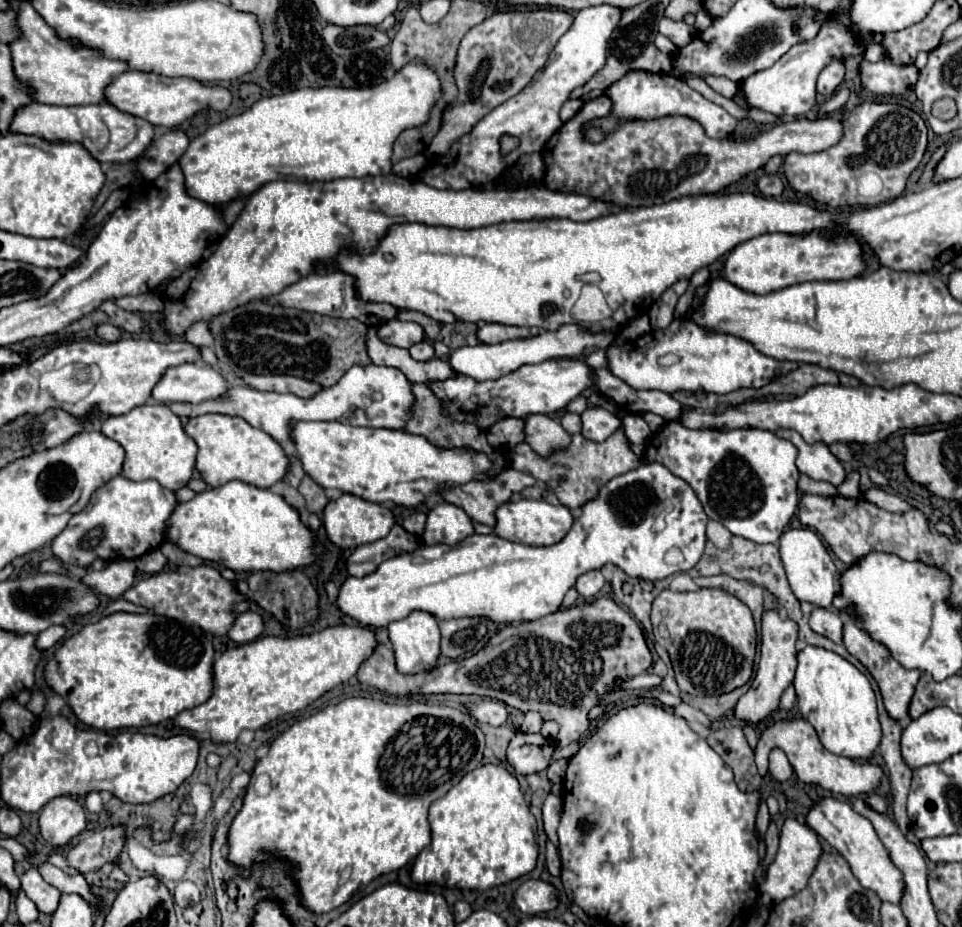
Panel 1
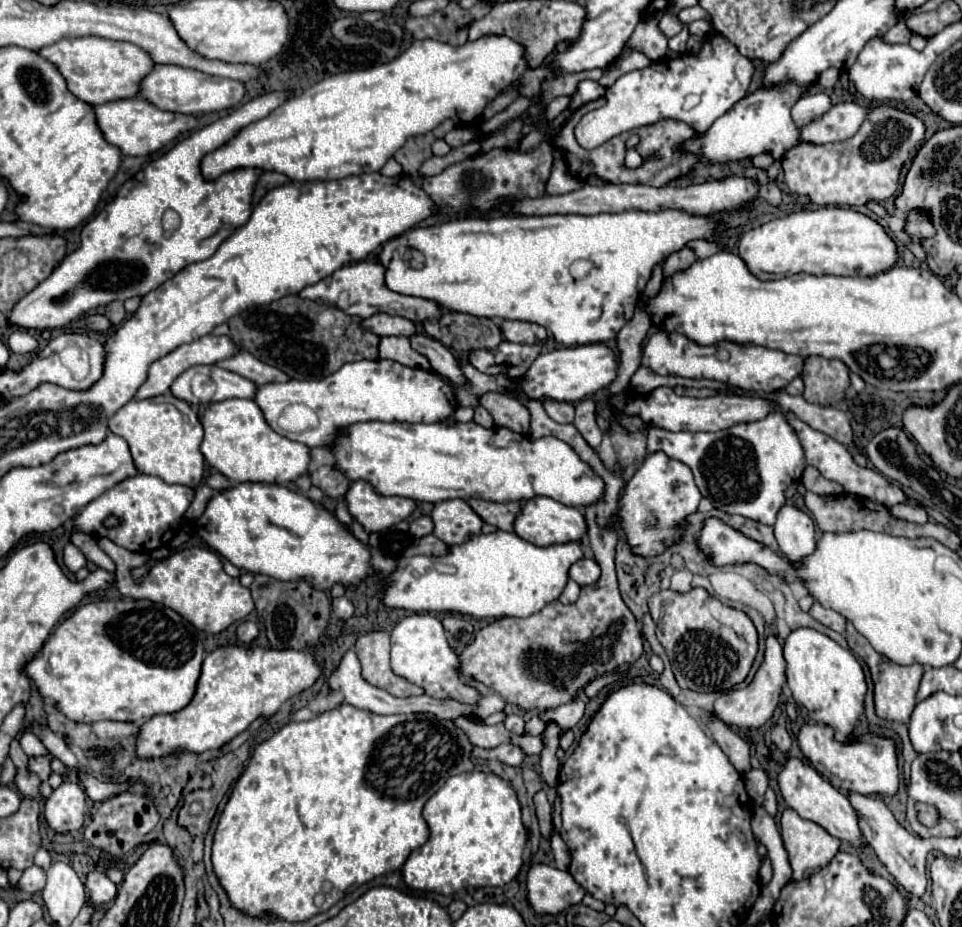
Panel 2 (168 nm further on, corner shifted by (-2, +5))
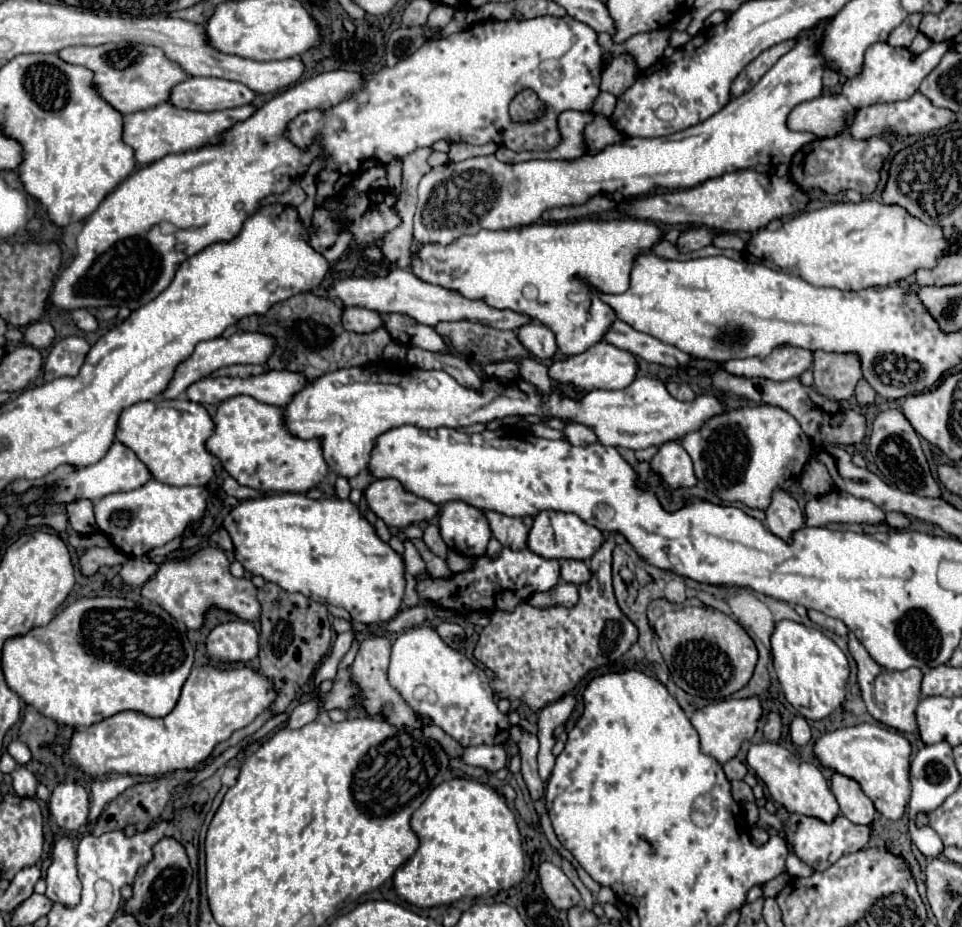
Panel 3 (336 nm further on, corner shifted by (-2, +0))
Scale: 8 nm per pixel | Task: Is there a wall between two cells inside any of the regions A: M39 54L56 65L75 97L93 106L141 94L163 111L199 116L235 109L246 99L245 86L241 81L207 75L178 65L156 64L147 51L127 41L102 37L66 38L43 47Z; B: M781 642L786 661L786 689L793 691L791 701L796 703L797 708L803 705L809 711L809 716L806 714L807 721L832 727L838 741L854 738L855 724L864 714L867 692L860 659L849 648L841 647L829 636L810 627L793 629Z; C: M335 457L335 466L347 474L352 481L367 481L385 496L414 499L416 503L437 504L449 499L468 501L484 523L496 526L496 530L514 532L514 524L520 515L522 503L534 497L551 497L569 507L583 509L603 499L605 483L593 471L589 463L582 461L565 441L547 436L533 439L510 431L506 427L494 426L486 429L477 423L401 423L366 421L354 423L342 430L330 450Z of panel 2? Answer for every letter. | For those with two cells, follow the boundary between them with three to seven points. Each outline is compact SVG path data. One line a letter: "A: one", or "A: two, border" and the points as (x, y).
A: two, border (156, 64), (142, 78), (139, 85), (139, 93)
B: one
C: two, border (468, 501), (471, 498), (482, 498), (494, 502), (517, 500), (521, 503)

